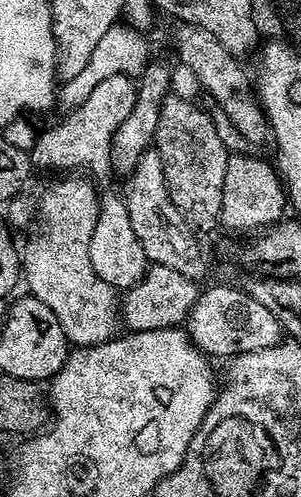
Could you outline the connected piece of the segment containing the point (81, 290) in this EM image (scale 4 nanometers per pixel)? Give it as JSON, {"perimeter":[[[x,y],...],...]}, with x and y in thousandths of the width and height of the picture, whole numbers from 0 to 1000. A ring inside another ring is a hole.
{"perimeter":[[[286,356],[199,358],[209,358],[199,366],[150,376],[143,392],[130,398],[130,465],[120,467],[116,479],[93,483],[90,505],[73,505],[70,551],[83,561],[83,575],[90,567],[93,579],[103,581],[93,584],[100,598],[136,604],[136,612],[173,624],[239,698],[332,696],[342,688],[365,688],[402,664],[399,594],[359,561],[309,547],[309,531],[296,523],[296,483],[322,451],[336,390],[332,384],[316,384],[319,368]]]}

